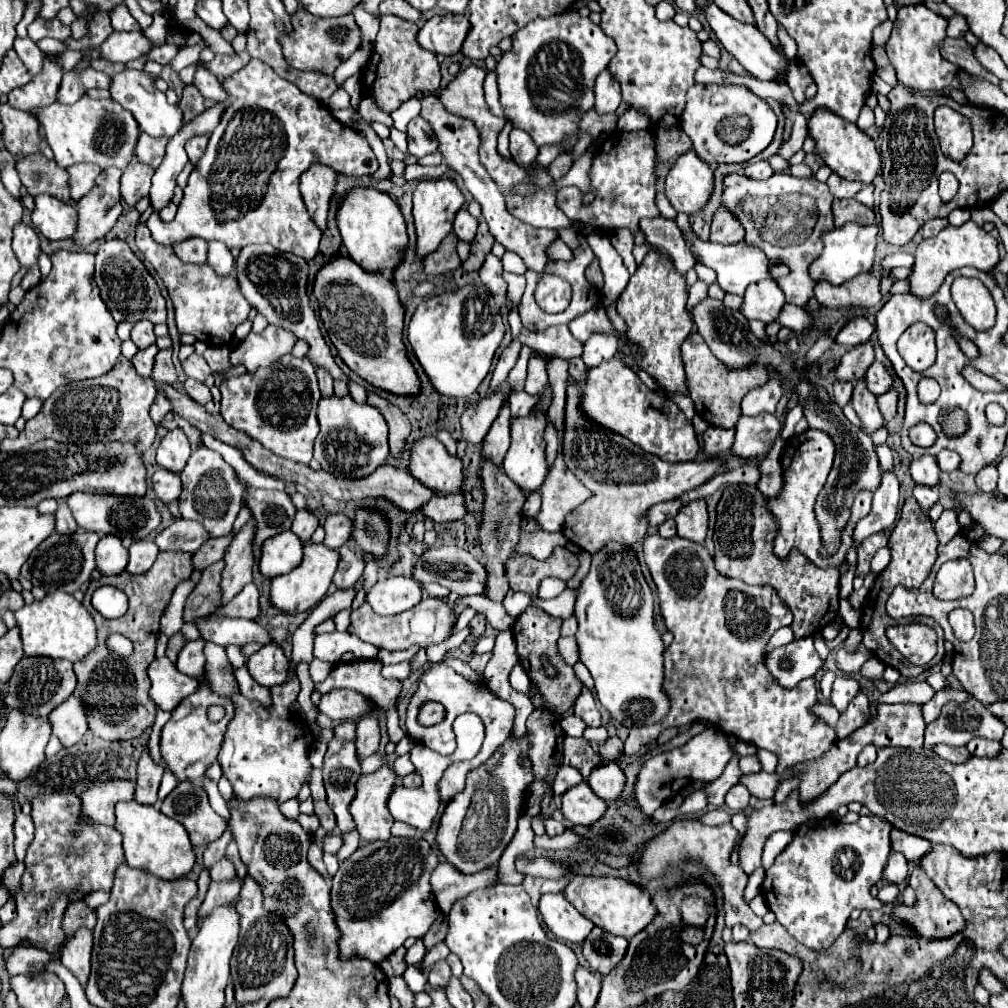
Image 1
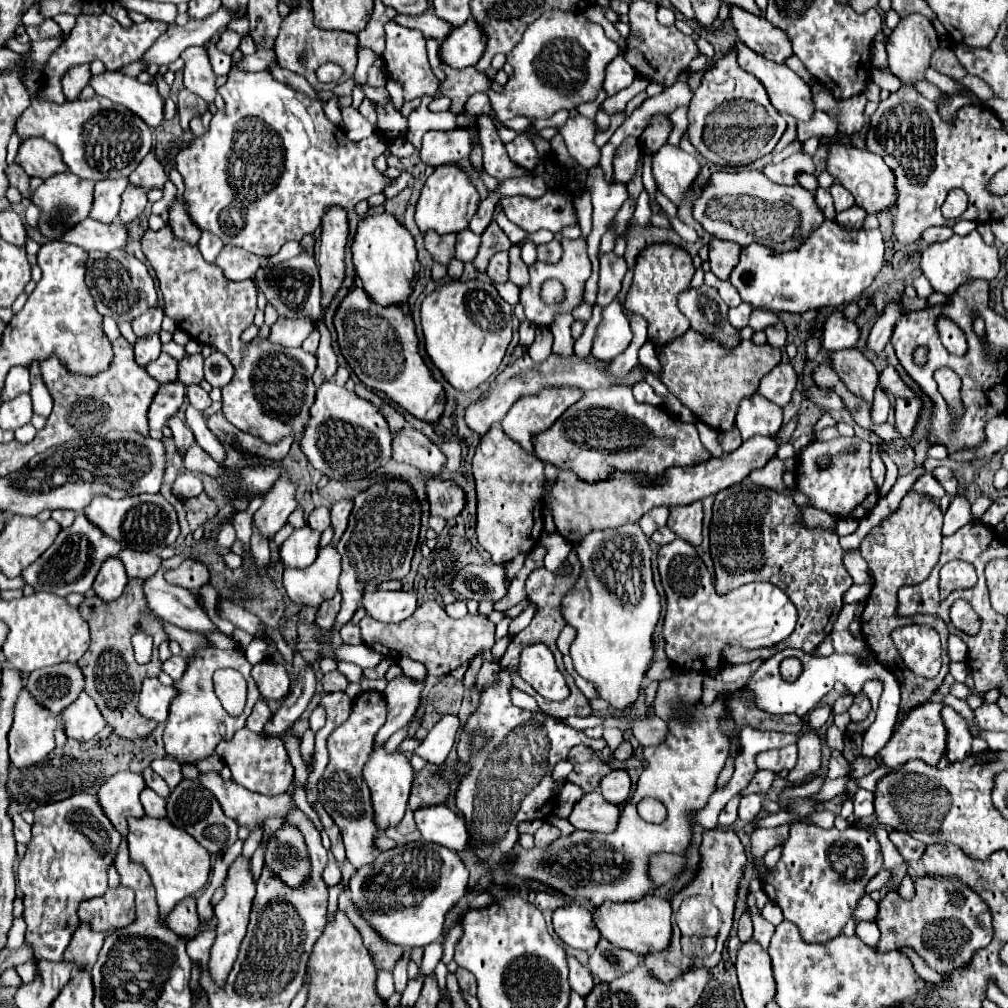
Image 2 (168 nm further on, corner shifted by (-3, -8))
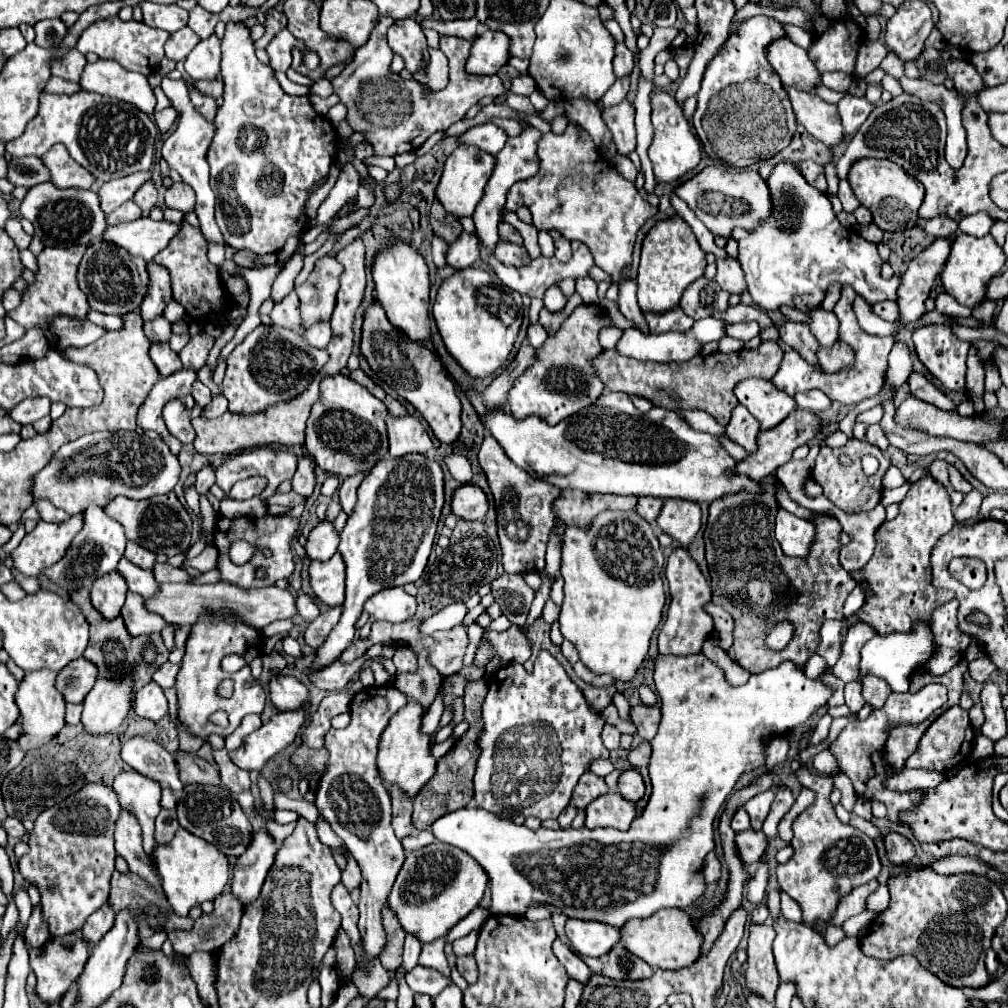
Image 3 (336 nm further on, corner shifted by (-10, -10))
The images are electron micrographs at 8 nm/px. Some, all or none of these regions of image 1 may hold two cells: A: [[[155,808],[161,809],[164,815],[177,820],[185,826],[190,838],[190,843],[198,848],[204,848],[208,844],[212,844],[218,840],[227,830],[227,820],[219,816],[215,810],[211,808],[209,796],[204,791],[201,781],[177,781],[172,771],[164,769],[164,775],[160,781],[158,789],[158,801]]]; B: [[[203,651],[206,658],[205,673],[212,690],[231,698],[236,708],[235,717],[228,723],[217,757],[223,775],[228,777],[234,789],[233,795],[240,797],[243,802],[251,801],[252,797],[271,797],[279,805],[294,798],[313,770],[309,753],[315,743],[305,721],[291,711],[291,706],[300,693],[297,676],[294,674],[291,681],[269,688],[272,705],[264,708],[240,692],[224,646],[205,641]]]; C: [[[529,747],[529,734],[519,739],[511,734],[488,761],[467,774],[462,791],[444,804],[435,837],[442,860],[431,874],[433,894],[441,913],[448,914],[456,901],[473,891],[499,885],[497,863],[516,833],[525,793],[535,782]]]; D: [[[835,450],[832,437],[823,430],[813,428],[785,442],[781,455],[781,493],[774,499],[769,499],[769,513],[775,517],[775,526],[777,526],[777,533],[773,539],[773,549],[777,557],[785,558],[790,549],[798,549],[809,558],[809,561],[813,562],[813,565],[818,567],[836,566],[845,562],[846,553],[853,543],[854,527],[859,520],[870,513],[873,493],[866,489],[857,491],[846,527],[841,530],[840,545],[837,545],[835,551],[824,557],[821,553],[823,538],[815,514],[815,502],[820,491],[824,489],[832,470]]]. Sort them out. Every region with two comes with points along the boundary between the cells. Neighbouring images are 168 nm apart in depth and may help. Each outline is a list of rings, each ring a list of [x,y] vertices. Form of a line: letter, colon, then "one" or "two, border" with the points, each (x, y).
A: two, border (178, 781), (161, 802), (161, 808)
B: one
C: two, border (442, 860), (450, 862), (457, 869), (467, 874), (474, 873), (496, 863)
D: one

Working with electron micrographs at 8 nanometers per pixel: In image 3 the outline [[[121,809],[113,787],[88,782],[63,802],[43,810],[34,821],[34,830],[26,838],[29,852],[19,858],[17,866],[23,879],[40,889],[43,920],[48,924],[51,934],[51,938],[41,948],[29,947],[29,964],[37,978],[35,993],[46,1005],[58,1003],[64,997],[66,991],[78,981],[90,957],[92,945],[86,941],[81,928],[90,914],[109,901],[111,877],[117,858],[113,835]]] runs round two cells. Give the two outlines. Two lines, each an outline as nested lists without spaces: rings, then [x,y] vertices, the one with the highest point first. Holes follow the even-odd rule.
[[[88,782],[78,792],[67,796],[63,802],[43,810],[34,821],[34,830],[26,838],[29,852],[19,858],[17,866],[23,879],[28,884],[36,884],[40,889],[43,920],[49,926],[51,937],[62,937],[81,931],[90,914],[109,901],[111,877],[117,858],[113,835],[121,809],[113,787],[105,786],[104,783]]]
[[[81,931],[71,932],[62,937],[51,937],[41,948],[29,947],[29,964],[37,978],[35,993],[41,1002],[50,1005],[58,1003],[66,991],[78,981],[86,962],[90,957],[91,947]]]

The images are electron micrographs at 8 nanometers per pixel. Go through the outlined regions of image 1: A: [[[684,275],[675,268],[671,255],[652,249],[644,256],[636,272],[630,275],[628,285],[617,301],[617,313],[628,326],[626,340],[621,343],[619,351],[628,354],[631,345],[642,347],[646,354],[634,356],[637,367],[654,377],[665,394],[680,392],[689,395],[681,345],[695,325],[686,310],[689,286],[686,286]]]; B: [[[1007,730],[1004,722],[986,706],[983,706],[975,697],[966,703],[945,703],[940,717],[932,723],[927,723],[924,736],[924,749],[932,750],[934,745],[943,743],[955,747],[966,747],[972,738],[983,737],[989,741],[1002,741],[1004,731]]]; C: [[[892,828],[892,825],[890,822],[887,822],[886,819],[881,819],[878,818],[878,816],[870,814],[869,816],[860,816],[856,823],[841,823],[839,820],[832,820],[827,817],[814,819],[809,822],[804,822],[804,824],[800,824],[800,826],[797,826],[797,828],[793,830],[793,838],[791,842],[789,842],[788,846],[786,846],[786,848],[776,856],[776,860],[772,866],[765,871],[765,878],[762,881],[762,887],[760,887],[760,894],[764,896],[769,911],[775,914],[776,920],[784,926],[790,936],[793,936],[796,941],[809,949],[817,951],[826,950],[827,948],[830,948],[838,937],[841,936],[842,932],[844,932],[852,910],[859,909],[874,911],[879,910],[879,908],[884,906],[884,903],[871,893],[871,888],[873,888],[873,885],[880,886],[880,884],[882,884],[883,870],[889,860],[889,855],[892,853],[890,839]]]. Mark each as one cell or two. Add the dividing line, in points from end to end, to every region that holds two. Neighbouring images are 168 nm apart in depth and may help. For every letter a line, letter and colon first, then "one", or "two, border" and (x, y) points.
A: one
B: one
C: one

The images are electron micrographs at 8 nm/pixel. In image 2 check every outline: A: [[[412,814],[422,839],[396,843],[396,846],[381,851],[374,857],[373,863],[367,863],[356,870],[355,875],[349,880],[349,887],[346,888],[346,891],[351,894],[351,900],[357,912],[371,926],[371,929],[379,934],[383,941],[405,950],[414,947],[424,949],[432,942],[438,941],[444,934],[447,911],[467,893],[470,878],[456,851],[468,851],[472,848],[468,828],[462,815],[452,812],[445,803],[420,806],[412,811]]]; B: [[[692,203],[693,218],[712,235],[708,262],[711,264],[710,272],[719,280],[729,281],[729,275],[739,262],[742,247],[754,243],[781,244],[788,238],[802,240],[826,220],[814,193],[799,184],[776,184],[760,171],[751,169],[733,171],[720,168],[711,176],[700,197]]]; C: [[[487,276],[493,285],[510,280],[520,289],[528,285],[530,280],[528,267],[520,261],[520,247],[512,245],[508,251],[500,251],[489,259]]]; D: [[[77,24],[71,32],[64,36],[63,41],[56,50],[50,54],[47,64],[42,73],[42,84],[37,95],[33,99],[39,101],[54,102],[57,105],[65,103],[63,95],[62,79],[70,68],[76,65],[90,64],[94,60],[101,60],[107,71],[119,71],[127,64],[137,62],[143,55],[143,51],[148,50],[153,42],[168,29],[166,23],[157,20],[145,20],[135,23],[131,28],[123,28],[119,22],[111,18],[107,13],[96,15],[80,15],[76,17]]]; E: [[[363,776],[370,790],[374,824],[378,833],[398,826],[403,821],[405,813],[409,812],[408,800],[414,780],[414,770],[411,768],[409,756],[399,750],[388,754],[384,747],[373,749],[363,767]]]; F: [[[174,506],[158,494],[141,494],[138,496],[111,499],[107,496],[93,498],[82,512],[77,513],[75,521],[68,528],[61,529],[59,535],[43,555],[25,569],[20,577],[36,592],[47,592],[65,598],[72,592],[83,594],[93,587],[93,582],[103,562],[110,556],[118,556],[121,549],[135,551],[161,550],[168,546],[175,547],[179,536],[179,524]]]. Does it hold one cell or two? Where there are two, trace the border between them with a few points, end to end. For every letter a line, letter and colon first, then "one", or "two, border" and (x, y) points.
A: two, border (422, 839), (439, 843), (455, 851)
B: two, border (712, 236), (717, 235), (723, 239), (739, 243), (742, 246)
C: two, border (508, 251), (507, 265), (508, 279)
D: one
E: one
F: two, border (81, 513), (107, 536), (112, 537), (122, 548)

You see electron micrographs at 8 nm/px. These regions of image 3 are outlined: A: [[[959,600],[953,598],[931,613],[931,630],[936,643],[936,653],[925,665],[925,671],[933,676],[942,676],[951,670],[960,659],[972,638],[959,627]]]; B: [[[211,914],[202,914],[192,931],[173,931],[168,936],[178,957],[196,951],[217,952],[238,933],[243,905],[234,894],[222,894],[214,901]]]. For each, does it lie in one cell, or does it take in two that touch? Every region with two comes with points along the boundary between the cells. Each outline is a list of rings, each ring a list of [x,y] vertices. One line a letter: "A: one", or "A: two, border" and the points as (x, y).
A: one
B: one

